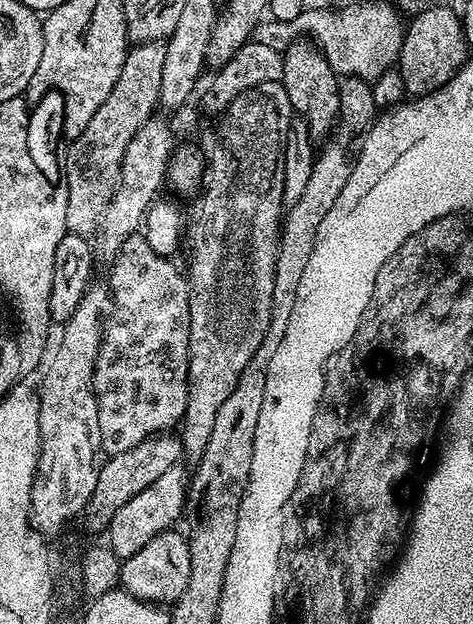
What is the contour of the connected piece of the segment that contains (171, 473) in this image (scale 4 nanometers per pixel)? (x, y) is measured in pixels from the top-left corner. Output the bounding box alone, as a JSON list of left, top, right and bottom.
[108,465,188,560]

